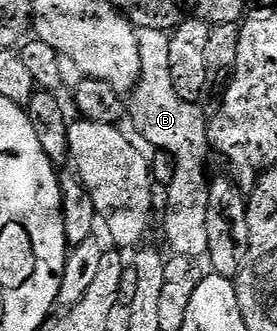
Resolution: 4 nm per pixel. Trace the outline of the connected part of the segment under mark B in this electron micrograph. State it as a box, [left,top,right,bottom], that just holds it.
[132,29,211,260]

